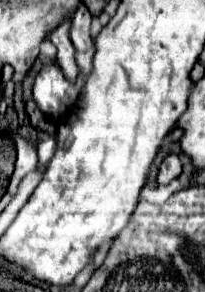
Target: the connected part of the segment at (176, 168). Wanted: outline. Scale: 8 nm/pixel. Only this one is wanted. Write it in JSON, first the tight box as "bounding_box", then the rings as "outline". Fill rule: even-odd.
{"bounding_box":[158,155,182,185],"outline":[[[168,155],[158,171],[158,185],[168,185],[172,179],[176,179],[182,173],[182,161],[178,155]]]}

